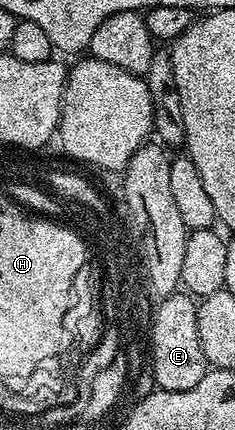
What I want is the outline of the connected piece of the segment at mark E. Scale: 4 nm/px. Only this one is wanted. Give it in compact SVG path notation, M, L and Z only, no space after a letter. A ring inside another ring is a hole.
M177 290L172 295L165 297L155 305L150 327L152 334L152 367L150 373L155 380L156 388L165 388L171 392L190 390L190 386L198 386L202 378L210 370L210 365L202 354L202 342L198 338L198 314L196 313L197 301L193 297Z

